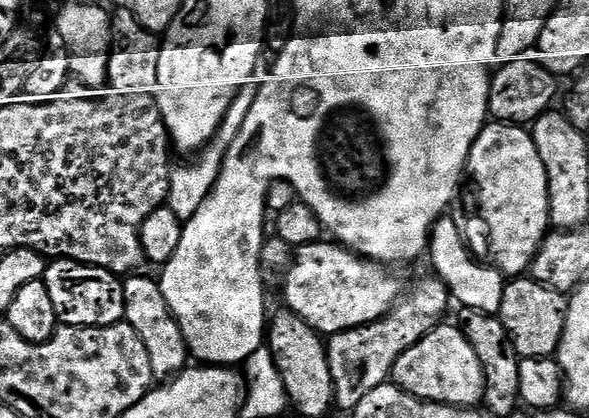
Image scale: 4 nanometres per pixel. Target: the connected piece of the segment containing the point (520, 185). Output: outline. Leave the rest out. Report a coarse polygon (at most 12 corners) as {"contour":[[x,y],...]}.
{"contour":[[487,123],[470,152],[482,237],[471,253],[523,276],[551,228],[533,132]]}

